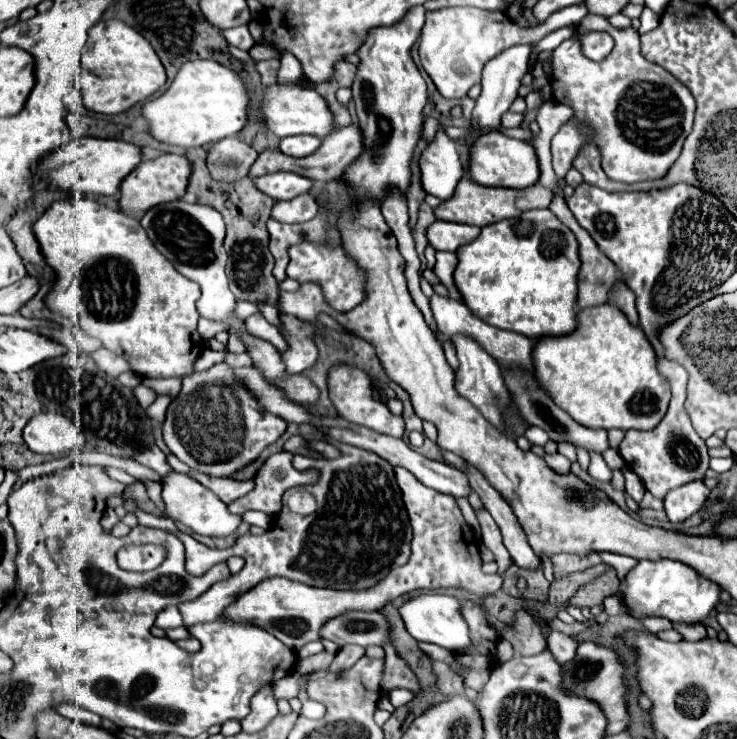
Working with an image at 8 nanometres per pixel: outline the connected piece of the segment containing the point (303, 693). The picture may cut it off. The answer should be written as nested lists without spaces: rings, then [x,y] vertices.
[[[303,675],[301,679],[301,690],[298,694],[298,698],[301,700],[302,709],[300,715],[307,718],[321,719],[326,714],[326,707],[316,701],[309,700],[307,696],[307,675]]]

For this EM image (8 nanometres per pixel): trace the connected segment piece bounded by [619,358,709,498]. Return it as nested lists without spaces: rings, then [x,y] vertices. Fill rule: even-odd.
[[[663,358],[657,362],[659,374],[669,382],[671,388],[671,402],[665,418],[657,424],[653,430],[627,430],[623,442],[619,444],[619,454],[623,456],[627,468],[631,468],[645,484],[645,488],[657,496],[663,498],[665,492],[683,486],[693,480],[703,480],[707,468],[709,468],[709,456],[707,446],[691,426],[691,420],[683,408],[685,402],[685,384],[687,384],[687,372]]]

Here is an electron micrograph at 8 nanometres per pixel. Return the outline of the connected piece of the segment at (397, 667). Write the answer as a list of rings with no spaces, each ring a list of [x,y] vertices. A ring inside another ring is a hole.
[[[387,644],[385,648],[387,658],[385,658],[385,668],[381,676],[381,688],[383,690],[393,690],[393,688],[407,688],[411,692],[419,692],[419,684],[415,680],[415,674],[407,668],[407,664],[395,654],[395,648]]]

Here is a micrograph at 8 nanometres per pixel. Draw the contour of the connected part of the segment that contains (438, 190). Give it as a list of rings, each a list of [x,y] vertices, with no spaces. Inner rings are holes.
[[[439,126],[433,142],[429,142],[429,146],[423,150],[419,158],[419,170],[421,184],[427,194],[439,196],[439,200],[449,200],[453,196],[453,190],[465,172],[457,146],[445,134],[443,126]]]

